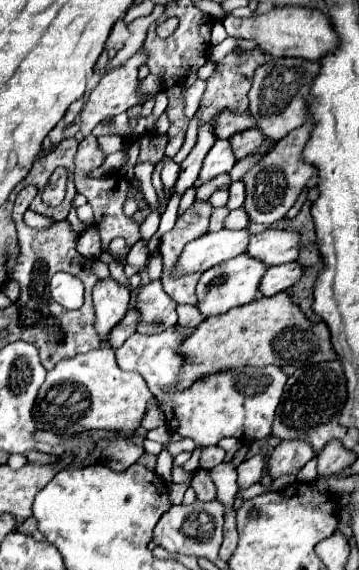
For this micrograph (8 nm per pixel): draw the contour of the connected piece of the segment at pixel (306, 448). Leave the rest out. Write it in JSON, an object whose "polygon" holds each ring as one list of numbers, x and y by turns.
{"polygon":[[281,441,267,461,267,471,273,479,289,473,299,473,299,469,313,457,315,449,311,449,307,441]]}

